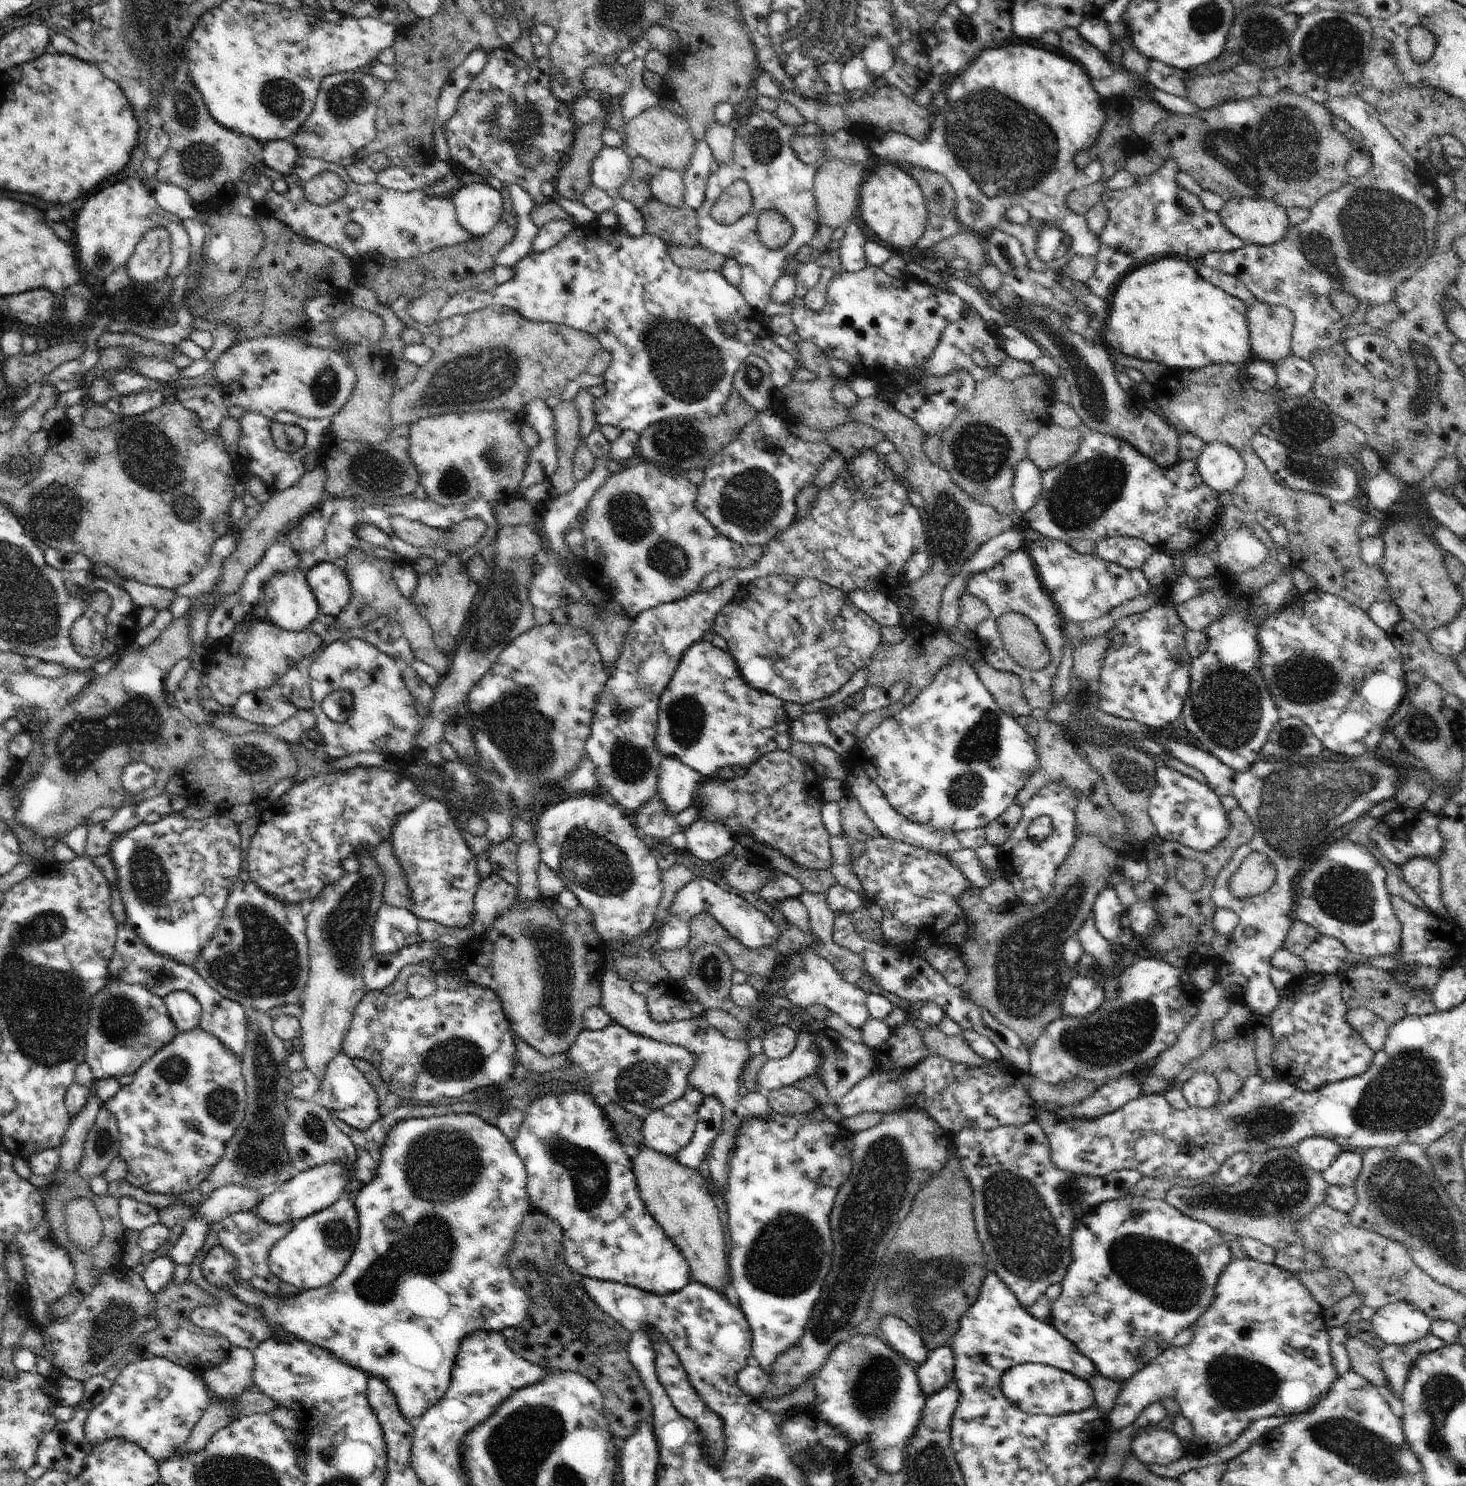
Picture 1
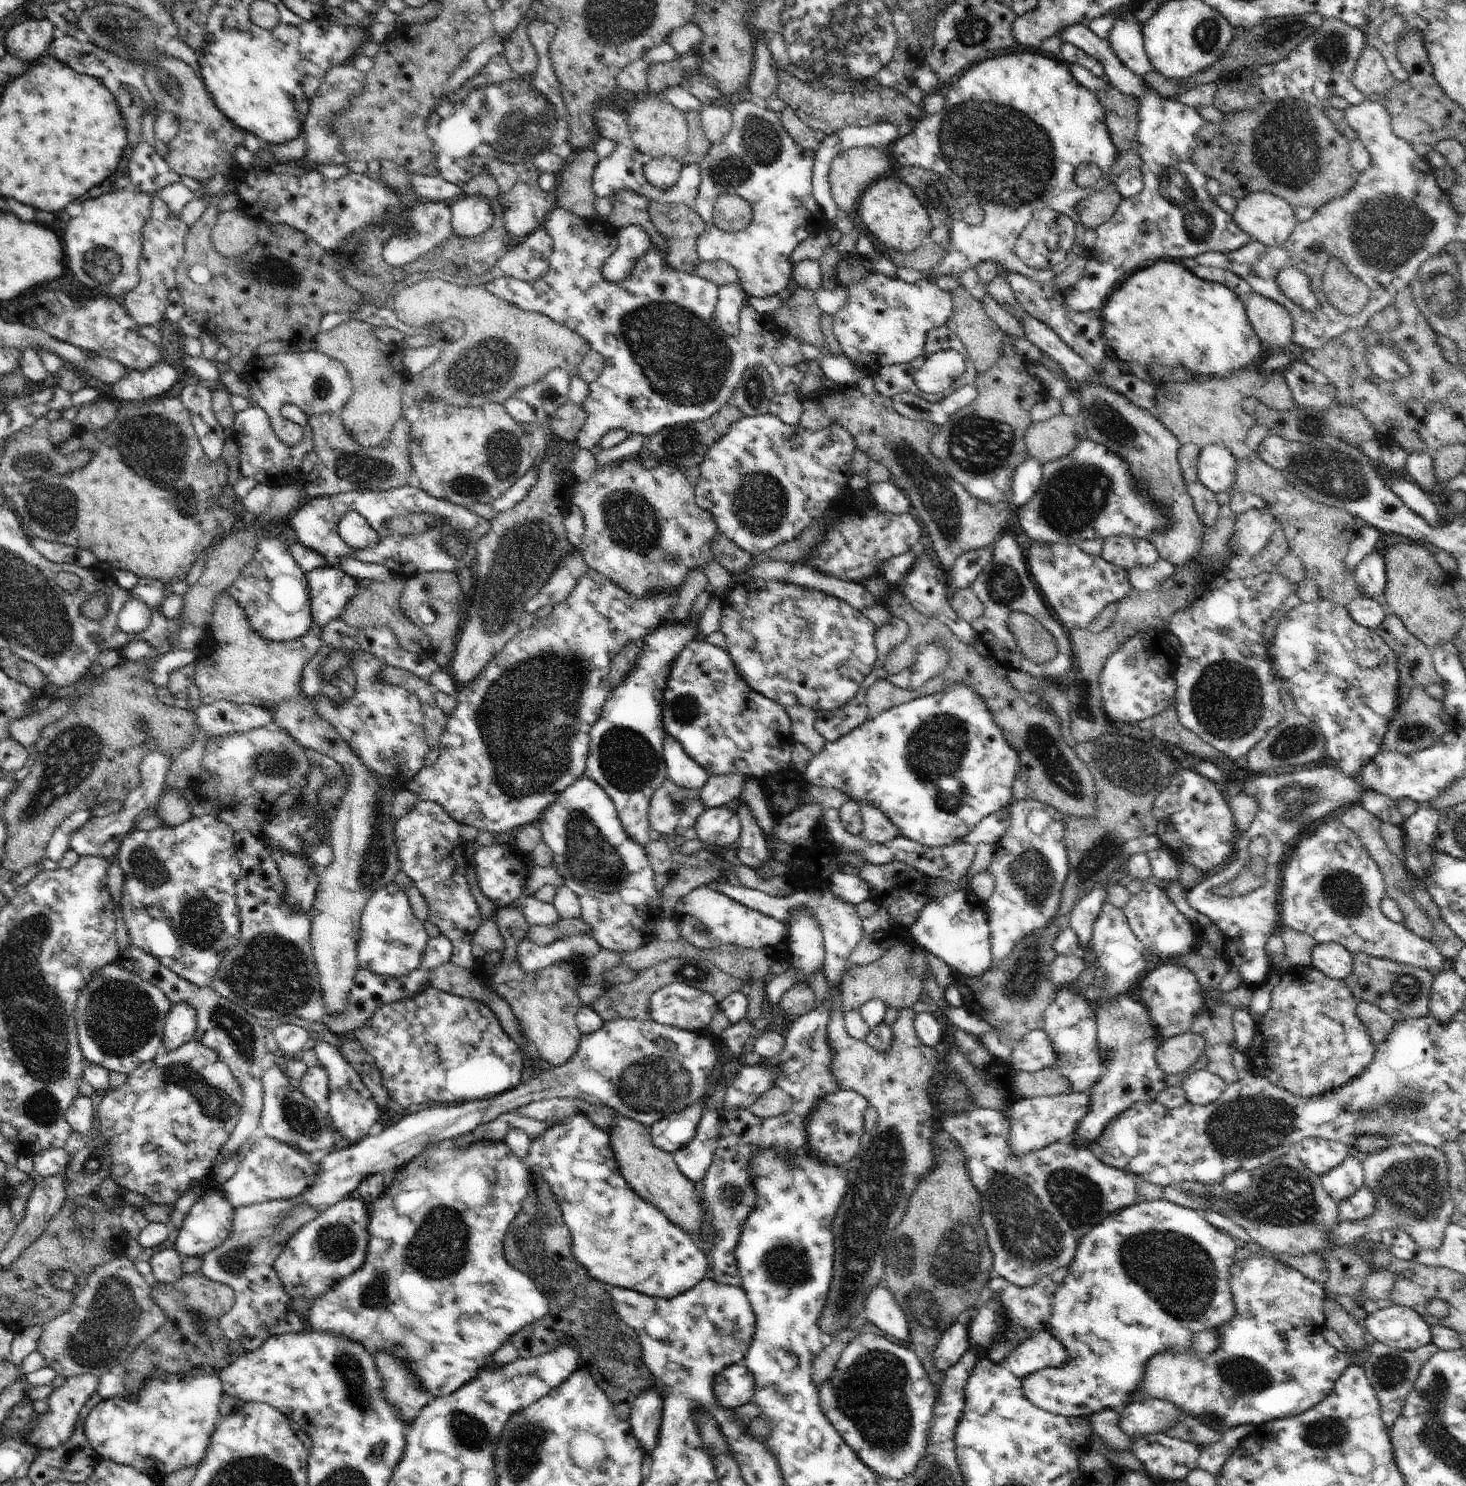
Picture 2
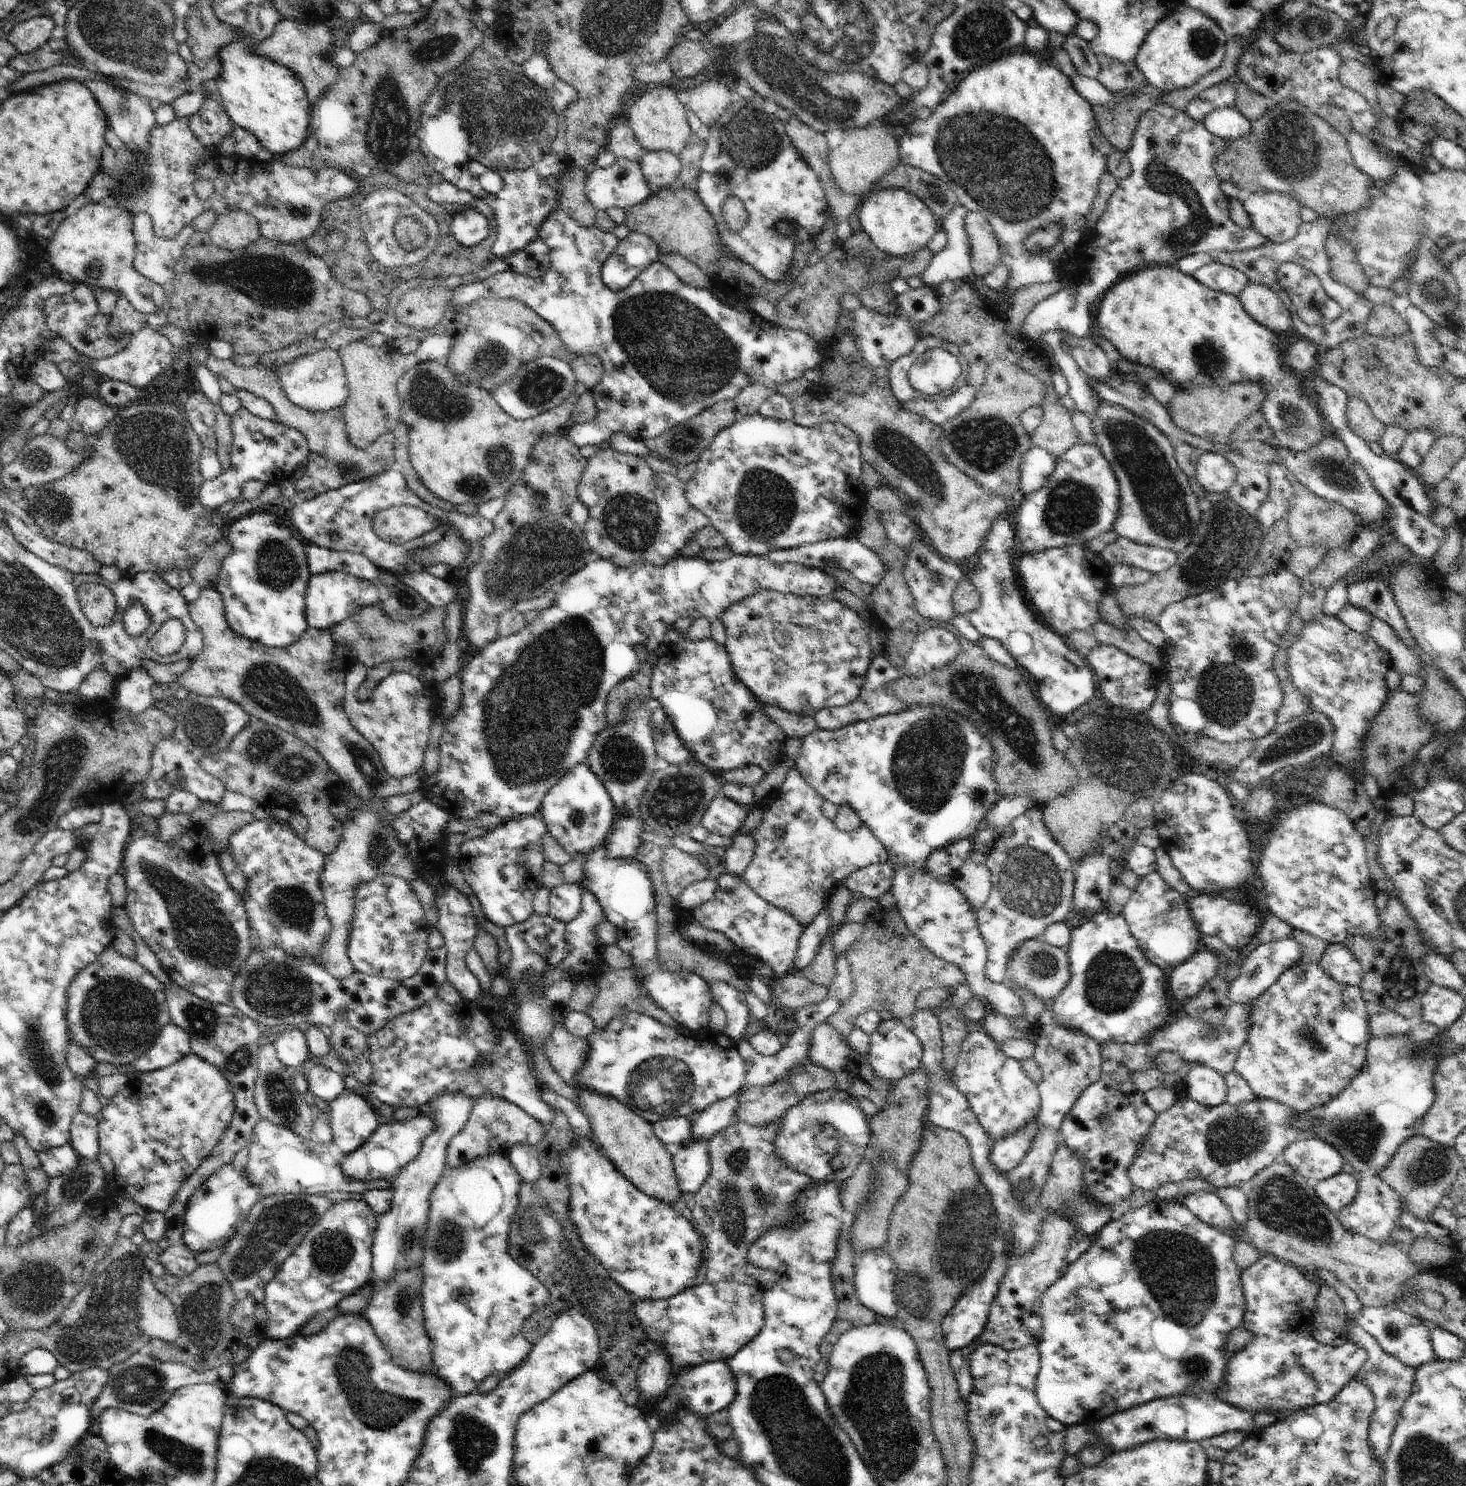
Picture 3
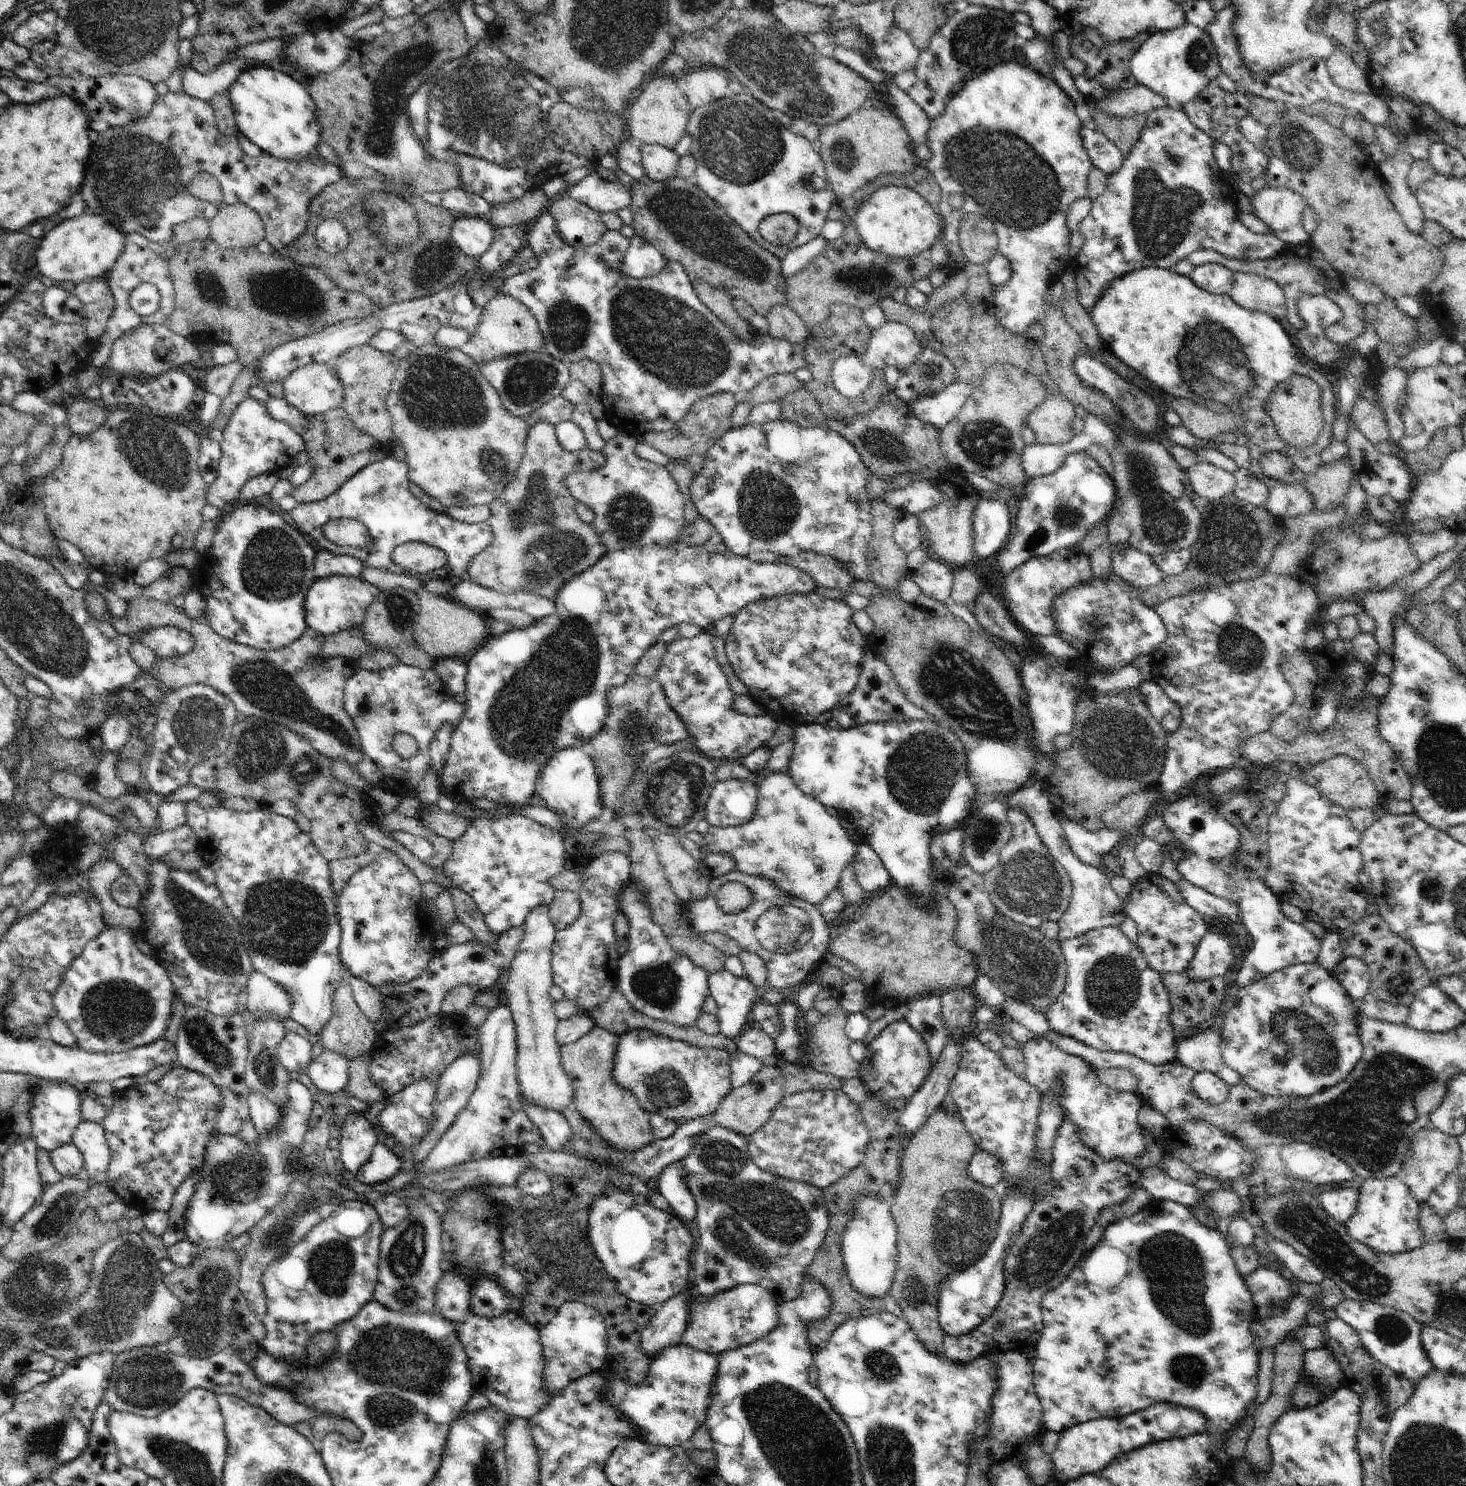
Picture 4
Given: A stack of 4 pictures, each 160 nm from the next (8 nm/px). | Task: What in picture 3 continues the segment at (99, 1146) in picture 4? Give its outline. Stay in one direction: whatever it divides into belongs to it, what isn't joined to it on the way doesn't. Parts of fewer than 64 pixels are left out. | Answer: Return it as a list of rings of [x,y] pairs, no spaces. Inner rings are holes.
[[[78,1111],[70,1123],[71,1146],[80,1157],[98,1161],[99,1156],[99,1122],[94,1115]]]

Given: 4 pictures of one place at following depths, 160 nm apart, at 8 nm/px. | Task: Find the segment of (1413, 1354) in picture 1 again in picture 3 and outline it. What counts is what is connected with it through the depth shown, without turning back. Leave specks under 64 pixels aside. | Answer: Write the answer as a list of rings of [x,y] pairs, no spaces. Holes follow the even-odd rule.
[[[1350,1325],[1343,1337],[1345,1342],[1358,1343],[1369,1354],[1364,1366],[1355,1378],[1363,1382],[1374,1395],[1375,1411],[1369,1426],[1369,1443],[1374,1449],[1375,1457],[1377,1459],[1382,1458],[1390,1446],[1391,1436],[1394,1434],[1401,1408],[1404,1406],[1406,1399],[1413,1393],[1417,1368],[1404,1364],[1399,1358],[1396,1358],[1396,1355],[1388,1354],[1378,1344],[1378,1341],[1360,1325]]]

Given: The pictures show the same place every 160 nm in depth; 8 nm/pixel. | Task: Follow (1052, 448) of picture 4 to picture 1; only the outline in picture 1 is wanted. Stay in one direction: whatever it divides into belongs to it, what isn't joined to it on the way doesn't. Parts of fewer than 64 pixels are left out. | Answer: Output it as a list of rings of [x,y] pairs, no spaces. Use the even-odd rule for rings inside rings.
[[[1023,458],[1015,468],[1011,488],[1016,510],[1025,515],[1033,506],[1038,504],[1042,496],[1043,472],[1030,458]]]

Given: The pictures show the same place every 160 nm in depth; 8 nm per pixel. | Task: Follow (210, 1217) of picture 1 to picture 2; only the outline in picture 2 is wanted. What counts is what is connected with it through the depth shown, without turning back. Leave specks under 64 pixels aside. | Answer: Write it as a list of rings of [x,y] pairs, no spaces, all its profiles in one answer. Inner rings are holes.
[[[254,1136],[252,1146],[235,1175],[218,1188],[234,1210],[266,1201],[294,1199],[303,1190],[315,1185],[318,1167],[319,1162],[312,1160],[311,1155],[301,1153],[294,1147],[283,1145],[268,1136],[266,1138]]]

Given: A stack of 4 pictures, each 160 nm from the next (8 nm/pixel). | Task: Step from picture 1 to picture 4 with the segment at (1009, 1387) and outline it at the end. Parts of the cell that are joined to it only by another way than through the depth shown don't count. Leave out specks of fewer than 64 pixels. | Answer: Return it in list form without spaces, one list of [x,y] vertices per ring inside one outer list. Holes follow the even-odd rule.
[[[1154,1201],[1148,1203],[1130,1218],[1114,1220],[1106,1228],[1100,1241],[1080,1258],[1070,1271],[1068,1278],[1056,1288],[1049,1290],[1041,1300],[1043,1331],[1034,1346],[1033,1358],[1034,1390],[1043,1408],[1043,1424],[1048,1431],[1057,1433],[1094,1419],[1114,1418],[1143,1411],[1150,1405],[1167,1402],[1198,1410],[1204,1414],[1209,1424],[1213,1446],[1223,1450],[1225,1432],[1233,1429],[1249,1406],[1252,1406],[1258,1394],[1258,1355],[1260,1349],[1255,1346],[1254,1333],[1257,1327],[1257,1309],[1252,1295],[1246,1286],[1244,1277],[1235,1267],[1231,1246],[1219,1230],[1211,1229],[1195,1217],[1190,1207],[1174,1201]]]

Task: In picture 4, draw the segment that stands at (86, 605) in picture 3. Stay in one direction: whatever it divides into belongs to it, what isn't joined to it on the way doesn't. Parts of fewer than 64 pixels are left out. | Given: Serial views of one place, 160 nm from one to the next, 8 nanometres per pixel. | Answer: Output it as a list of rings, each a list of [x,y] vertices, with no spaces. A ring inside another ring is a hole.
[[[89,592],[85,596],[86,604],[90,606],[91,617],[101,623],[110,623],[120,634],[134,634],[138,631],[148,631],[161,626],[172,625],[191,632],[195,638],[194,648],[184,656],[163,659],[157,656],[152,670],[148,673],[156,680],[169,686],[171,690],[188,685],[202,683],[211,686],[220,694],[227,696],[236,707],[238,716],[258,717],[279,725],[288,727],[292,732],[303,736],[314,747],[316,752],[323,754],[332,760],[345,760],[351,767],[357,767],[365,758],[365,752],[361,745],[361,738],[354,726],[350,715],[344,710],[344,685],[347,678],[354,672],[356,665],[346,657],[334,657],[321,660],[321,654],[326,636],[312,630],[309,626],[298,640],[294,640],[290,646],[280,648],[277,651],[260,650],[242,643],[237,643],[214,632],[207,614],[202,613],[192,617],[182,607],[178,607],[172,601],[162,602],[153,598],[136,597],[130,600],[127,613],[122,618],[111,615],[107,607],[107,600],[100,593]]]

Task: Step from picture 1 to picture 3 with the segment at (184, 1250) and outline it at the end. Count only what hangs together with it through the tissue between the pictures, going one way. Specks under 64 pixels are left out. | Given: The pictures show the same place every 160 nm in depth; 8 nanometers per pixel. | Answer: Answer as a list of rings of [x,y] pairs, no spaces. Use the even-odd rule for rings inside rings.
[[[231,1164],[223,1166],[213,1174],[190,1198],[186,1212],[183,1214],[183,1233],[180,1243],[186,1245],[193,1253],[205,1253],[224,1249],[230,1239],[242,1228],[252,1207],[264,1197],[253,1187],[245,1176],[245,1170],[238,1172]]]

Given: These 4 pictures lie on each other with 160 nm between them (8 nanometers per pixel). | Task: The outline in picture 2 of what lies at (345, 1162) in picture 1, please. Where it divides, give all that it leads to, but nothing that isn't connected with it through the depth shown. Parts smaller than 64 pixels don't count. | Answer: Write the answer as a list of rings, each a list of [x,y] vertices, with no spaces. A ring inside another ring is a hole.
[[[275,1063],[261,1078],[263,1093],[262,1127],[268,1137],[280,1141],[283,1145],[294,1147],[301,1153],[311,1155],[313,1152],[333,1149],[336,1145],[334,1130],[329,1127],[330,1119],[324,1113],[324,1106],[304,1096],[296,1084],[280,1071]]]

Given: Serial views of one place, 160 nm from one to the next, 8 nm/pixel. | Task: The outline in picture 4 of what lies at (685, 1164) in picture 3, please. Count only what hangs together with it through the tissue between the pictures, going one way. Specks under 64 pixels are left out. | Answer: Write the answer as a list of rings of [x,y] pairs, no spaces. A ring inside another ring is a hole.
[[[680,1161],[669,1164],[657,1179],[659,1191],[669,1202],[676,1217],[694,1220],[697,1215],[697,1203],[688,1186],[689,1170]]]

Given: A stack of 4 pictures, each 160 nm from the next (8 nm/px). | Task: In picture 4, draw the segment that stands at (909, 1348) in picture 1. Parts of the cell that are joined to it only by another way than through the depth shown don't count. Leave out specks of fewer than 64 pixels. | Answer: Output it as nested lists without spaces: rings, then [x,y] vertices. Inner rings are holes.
[[[858,1194],[853,1208],[848,1211],[847,1229],[842,1235],[842,1254],[845,1271],[851,1285],[870,1298],[884,1298],[889,1294],[897,1269],[897,1224],[891,1213],[891,1201]]]

